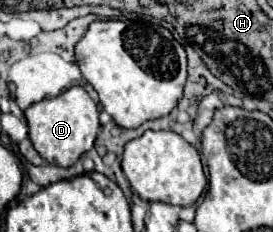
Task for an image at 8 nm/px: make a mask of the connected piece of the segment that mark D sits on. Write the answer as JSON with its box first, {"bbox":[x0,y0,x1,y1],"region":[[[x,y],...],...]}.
{"bbox":[25,86,101,168],"region":[[[73,86],[55,98],[45,98],[37,104],[31,104],[25,110],[25,118],[29,126],[29,140],[33,142],[35,150],[45,162],[55,162],[61,168],[73,166],[81,158],[81,154],[93,148],[97,130],[101,126],[97,104],[91,100],[83,86]]]}

